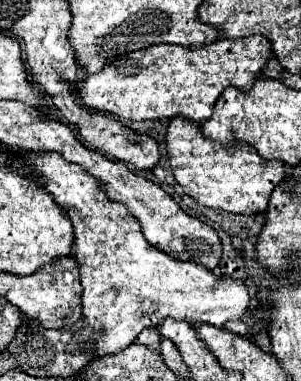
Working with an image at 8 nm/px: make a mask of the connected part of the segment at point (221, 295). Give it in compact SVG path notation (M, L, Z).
M19 151L19 157L21 157L21 163L25 163L25 165L33 165L33 167L41 173L43 179L41 179L39 185L41 185L43 189L47 189L47 191L55 197L55 201L57 201L57 203L59 203L59 205L69 213L69 217L71 217L71 221L73 221L73 229L75 229L75 245L77 245L77 255L75 255L75 259L77 259L77 263L79 263L81 285L83 285L83 319L85 319L85 325L83 325L83 327L73 335L73 341L67 345L69 351L77 351L77 349L83 349L83 347L85 347L85 349L91 349L91 351L95 353L95 357L103 357L103 355L111 355L111 353L117 353L117 351L125 349L129 343L135 341L135 337L139 335L141 329L145 329L145 327L157 327L157 323L161 323L161 321L167 319L167 317L171 317L171 319L179 319L179 321L187 321L187 323L191 323L191 325L195 325L195 323L209 323L209 325L215 325L215 327L223 329L227 321L241 319L241 317L249 311L249 293L247 293L243 281L233 279L233 277L227 277L227 275L215 277L213 271L205 269L205 267L199 265L199 263L183 263L183 261L175 261L173 257L169 257L169 255L165 255L163 251L159 251L159 249L155 249L153 245L149 245L149 243L145 241L143 233L141 233L139 223L137 223L137 221L127 213L127 209L125 209L123 205L117 205L117 203L109 201L107 195L105 195L105 189L99 185L99 181L95 181L91 175L87 175L87 173L81 169L81 165L67 163L67 161L61 159L61 155L57 155L57 153L43 153L43 155L41 155L41 153L25 153L25 151L23 151L23 155L21 155L21 151Z

